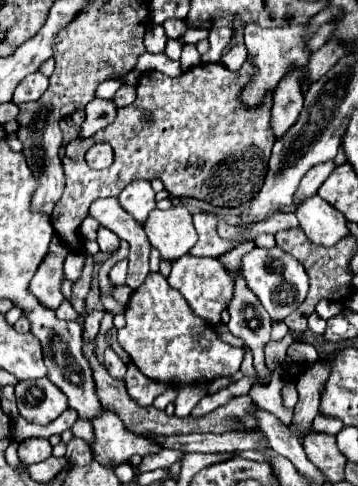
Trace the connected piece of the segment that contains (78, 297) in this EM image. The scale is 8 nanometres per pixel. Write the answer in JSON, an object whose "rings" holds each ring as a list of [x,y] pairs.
{"rings":[[[88,256],[88,260],[86,260],[86,266],[84,266],[84,272],[82,272],[82,276],[80,276],[80,280],[76,282],[76,284],[72,284],[72,306],[76,308],[76,312],[78,314],[82,314],[84,312],[84,298],[86,298],[86,294],[88,294],[88,290],[90,290],[90,276],[92,276],[92,258]]]}

